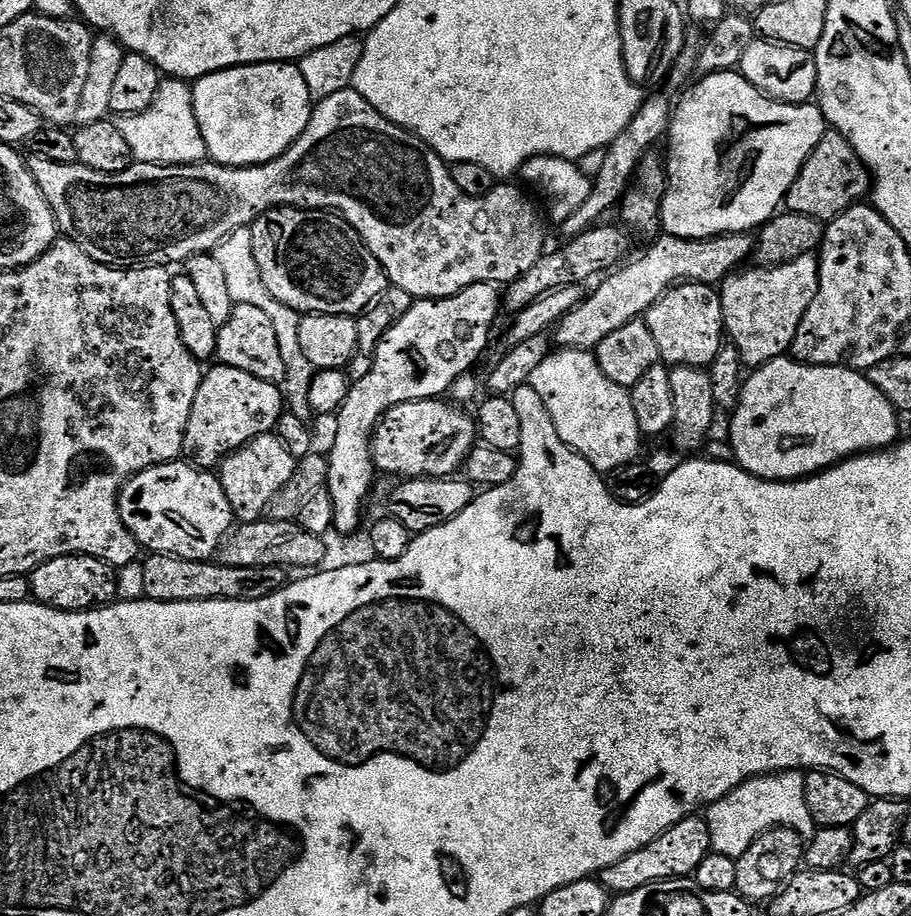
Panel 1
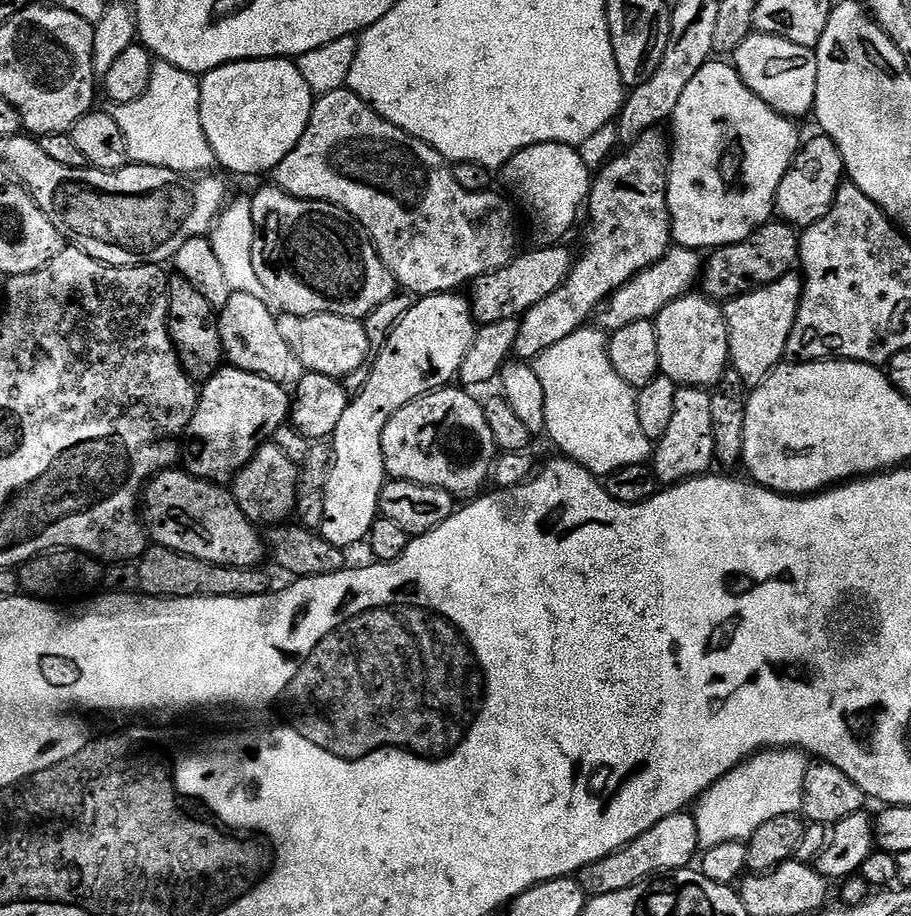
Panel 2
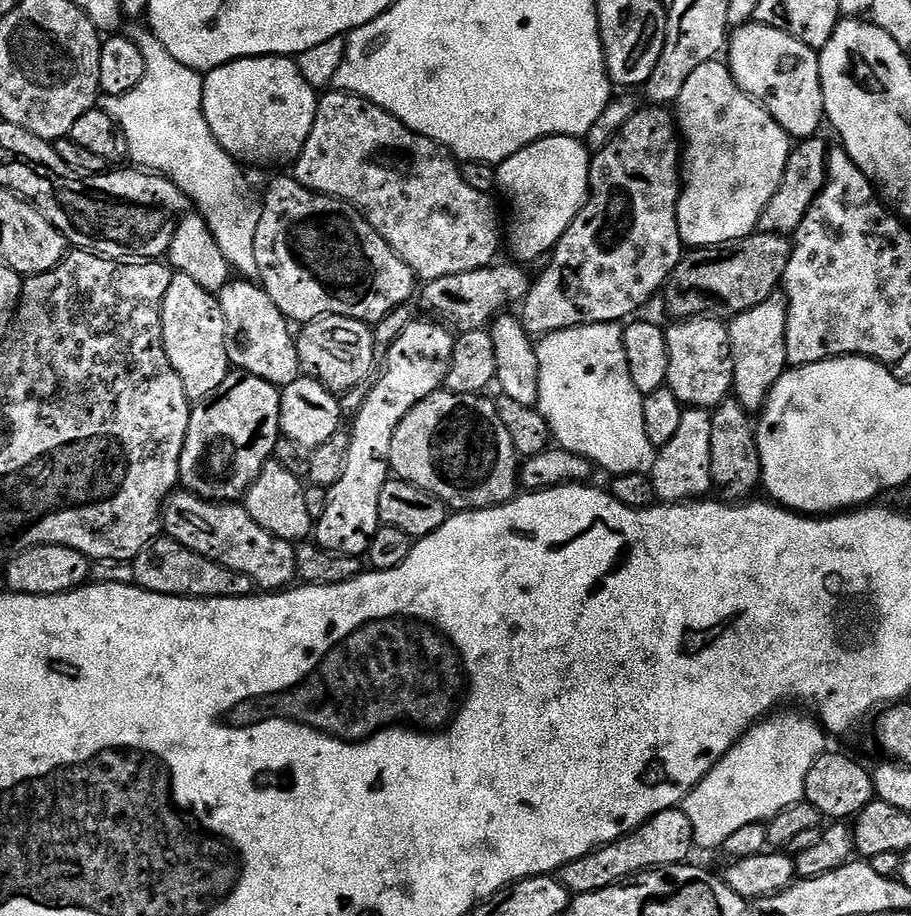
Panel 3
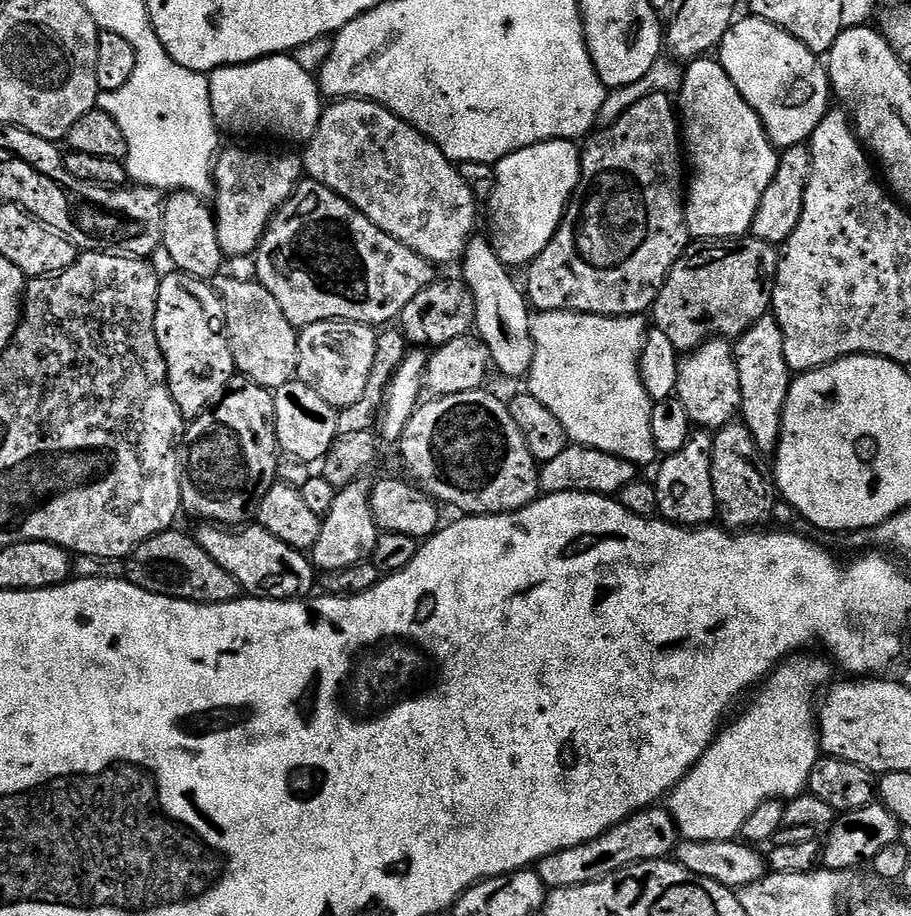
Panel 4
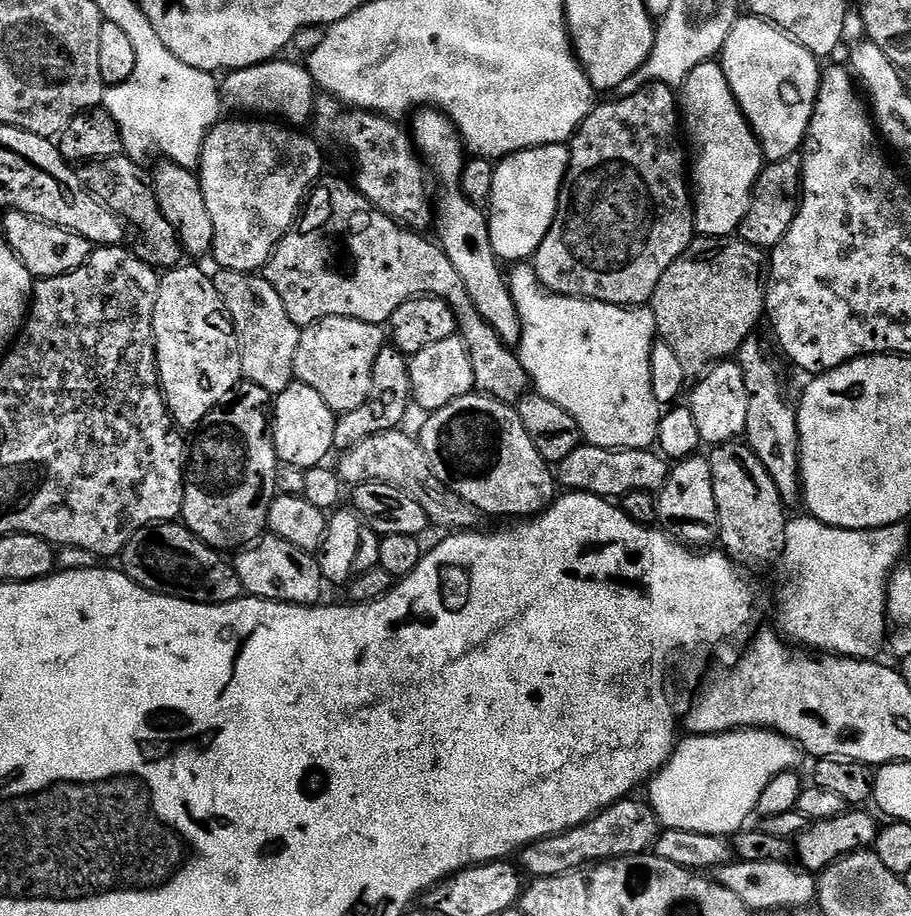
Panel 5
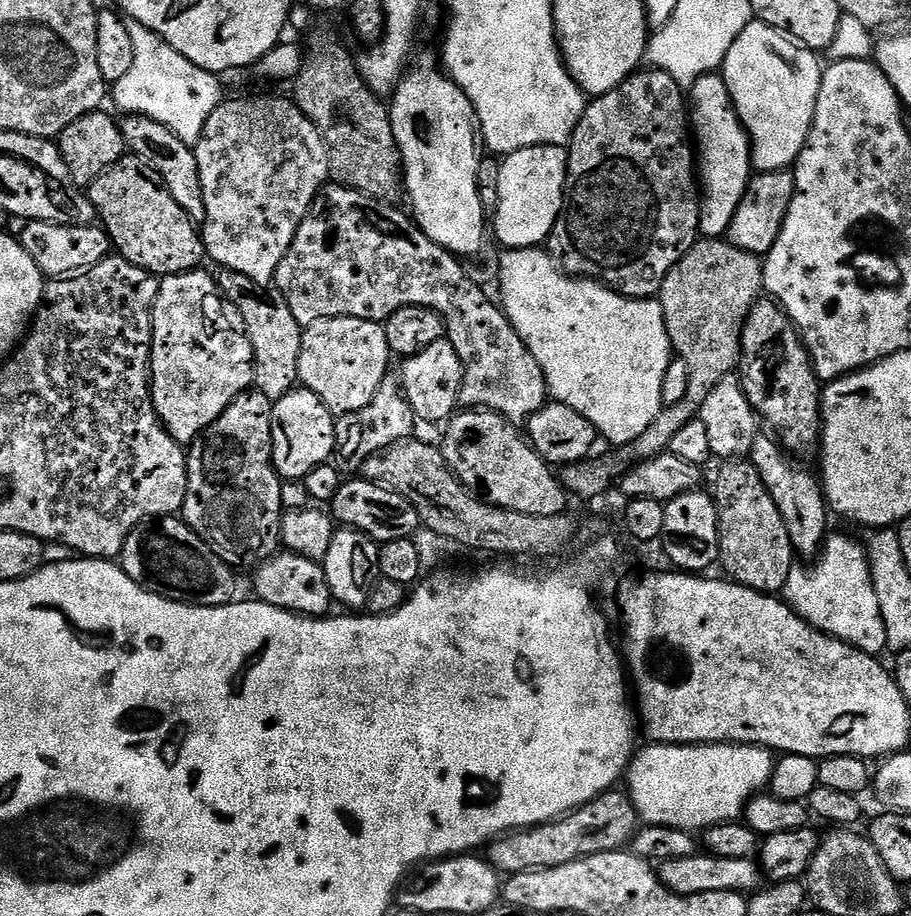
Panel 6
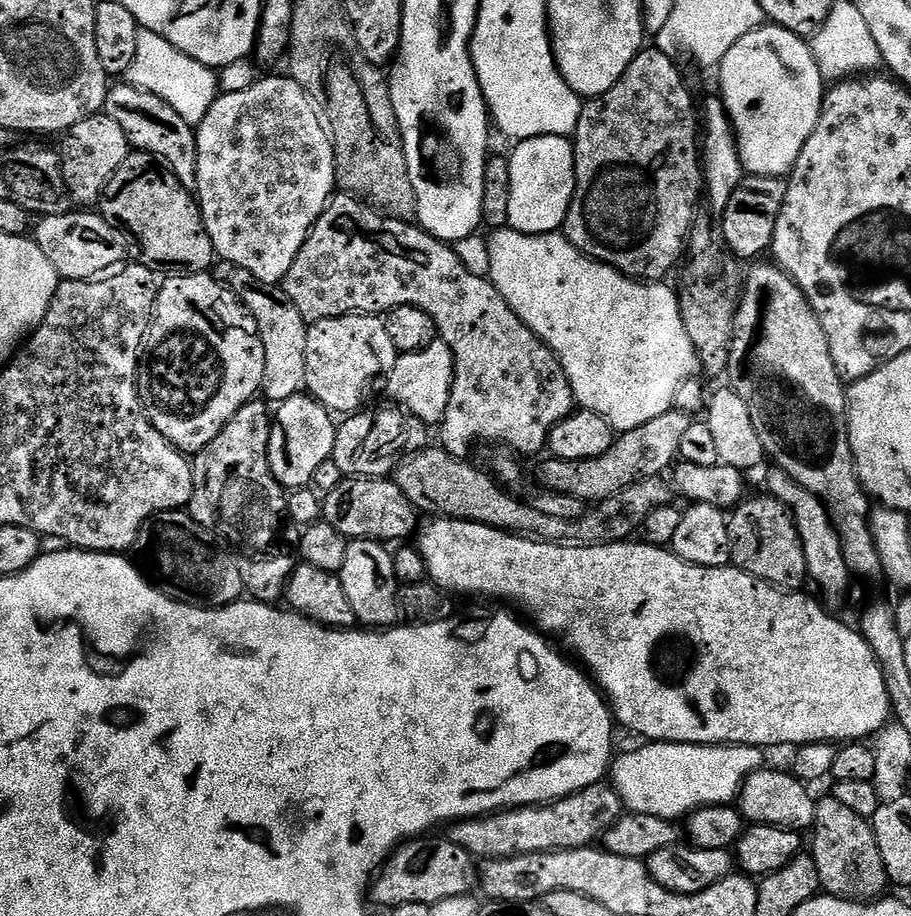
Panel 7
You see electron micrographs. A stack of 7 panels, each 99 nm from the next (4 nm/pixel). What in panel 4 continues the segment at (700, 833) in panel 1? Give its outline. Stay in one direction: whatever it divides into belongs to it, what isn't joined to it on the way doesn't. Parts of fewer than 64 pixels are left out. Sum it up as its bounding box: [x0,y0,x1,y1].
[534,806,680,890]

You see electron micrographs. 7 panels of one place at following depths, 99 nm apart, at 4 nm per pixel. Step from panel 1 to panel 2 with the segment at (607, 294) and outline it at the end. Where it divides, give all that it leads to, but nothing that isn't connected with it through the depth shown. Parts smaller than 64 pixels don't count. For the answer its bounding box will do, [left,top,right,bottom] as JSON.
[598,246,706,334]

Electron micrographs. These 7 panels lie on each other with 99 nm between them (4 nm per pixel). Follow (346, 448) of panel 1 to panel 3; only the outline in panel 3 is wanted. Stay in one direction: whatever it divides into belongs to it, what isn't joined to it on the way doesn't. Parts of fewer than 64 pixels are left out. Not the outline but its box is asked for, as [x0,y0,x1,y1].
[314,318,456,557]

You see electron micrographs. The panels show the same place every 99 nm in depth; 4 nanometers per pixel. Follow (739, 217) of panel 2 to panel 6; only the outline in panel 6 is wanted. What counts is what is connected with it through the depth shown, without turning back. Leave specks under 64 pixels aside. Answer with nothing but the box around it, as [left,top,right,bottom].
[690,75,754,238]

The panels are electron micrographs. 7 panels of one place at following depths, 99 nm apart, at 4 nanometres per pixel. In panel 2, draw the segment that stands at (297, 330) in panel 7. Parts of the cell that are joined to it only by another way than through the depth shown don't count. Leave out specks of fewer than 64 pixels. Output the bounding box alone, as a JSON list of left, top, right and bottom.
[219,292,306,386]

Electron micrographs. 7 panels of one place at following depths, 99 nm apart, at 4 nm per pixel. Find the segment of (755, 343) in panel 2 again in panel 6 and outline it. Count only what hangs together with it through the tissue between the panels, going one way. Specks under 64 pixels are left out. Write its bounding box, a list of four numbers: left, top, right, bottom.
[750,434,830,557]

